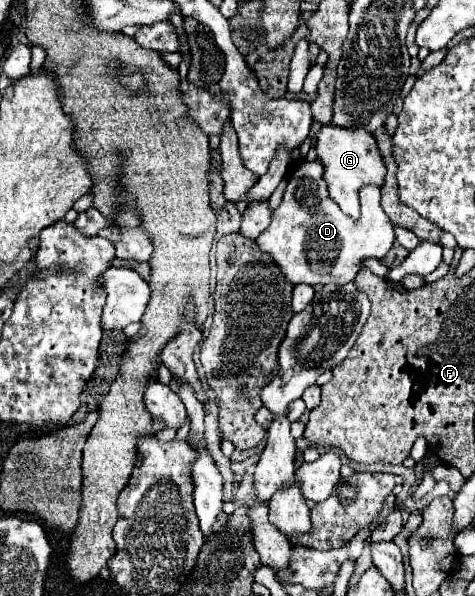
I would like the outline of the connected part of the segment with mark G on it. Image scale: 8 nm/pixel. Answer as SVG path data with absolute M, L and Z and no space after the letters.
M323 125L317 135L317 159L325 167L329 197L341 207L343 213L359 219L359 191L367 185L381 187L387 173L375 137L365 129L341 129L335 125Z

